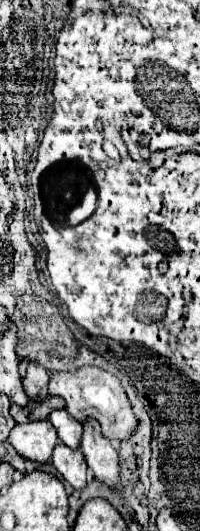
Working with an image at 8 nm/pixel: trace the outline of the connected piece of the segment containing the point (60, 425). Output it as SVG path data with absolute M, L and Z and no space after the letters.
M56 410L50 416L50 422L54 424L58 438L62 444L66 444L72 450L80 448L80 438L82 438L82 424L72 420L72 416L68 416L66 410Z

